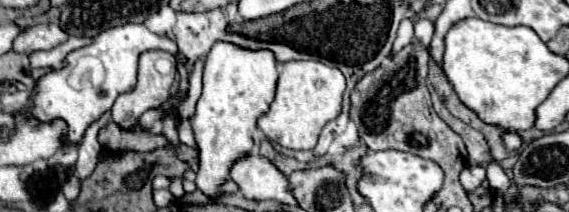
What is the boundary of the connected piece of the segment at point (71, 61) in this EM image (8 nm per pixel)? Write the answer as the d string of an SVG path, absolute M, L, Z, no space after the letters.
M125 24L109 28L95 36L93 44L75 50L67 56L67 66L53 70L39 80L35 86L35 96L31 98L31 114L43 122L53 118L63 118L69 126L67 142L81 142L87 126L97 120L101 114L111 110L119 94L131 92L137 84L139 56L149 50L167 50L177 52L177 44L167 36L153 34L145 24Z

